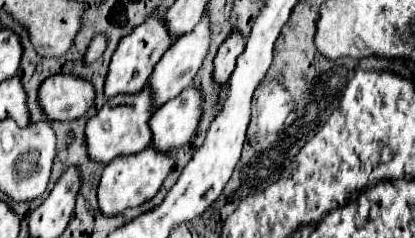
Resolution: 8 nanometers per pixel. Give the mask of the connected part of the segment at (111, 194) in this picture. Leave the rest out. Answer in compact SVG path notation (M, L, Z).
M146 147L138 155L124 155L124 157L118 157L114 161L106 163L100 183L98 183L98 207L100 207L102 215L114 217L114 215L124 213L130 207L138 207L138 205L150 201L158 193L158 189L160 189L162 181L166 179L168 171L172 169L172 165L174 165L174 157L164 155L164 153L156 151L154 147Z

